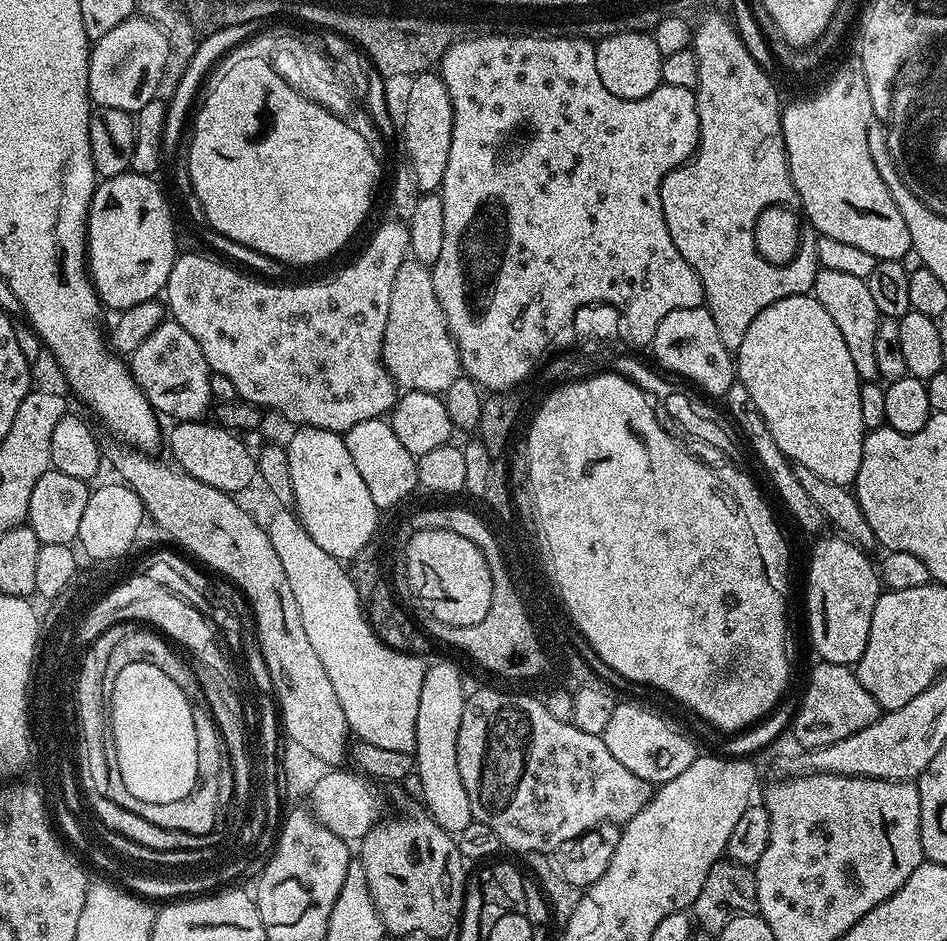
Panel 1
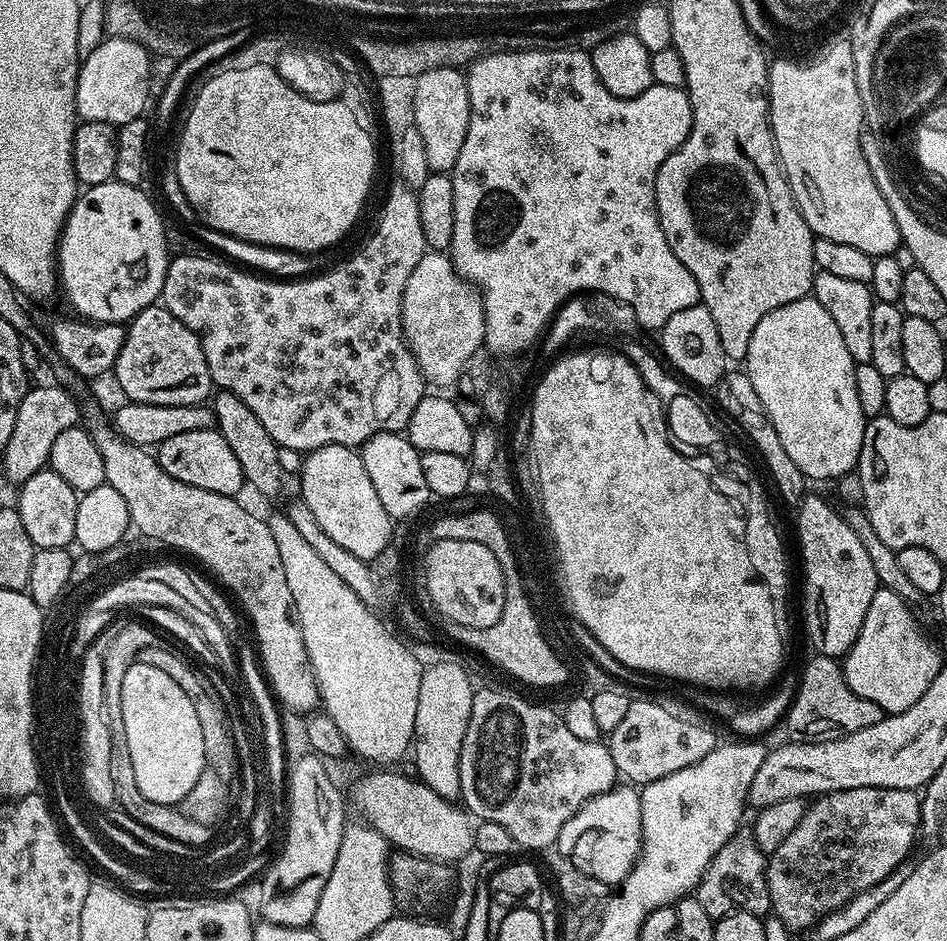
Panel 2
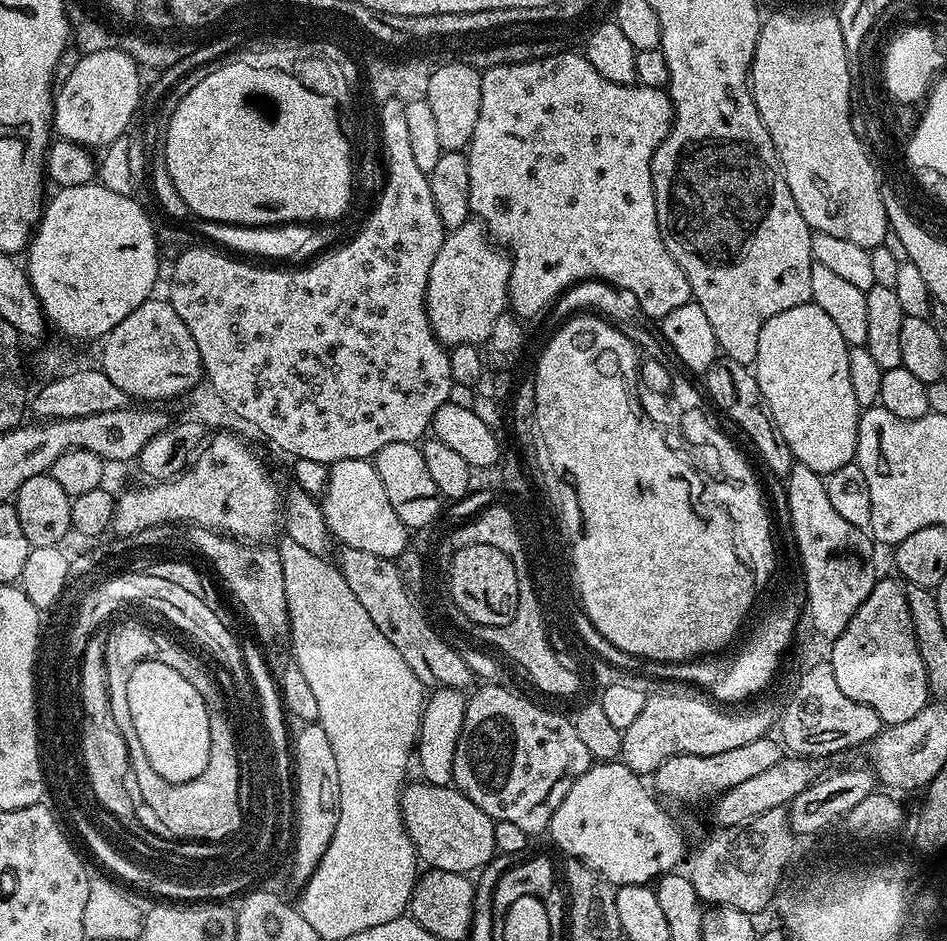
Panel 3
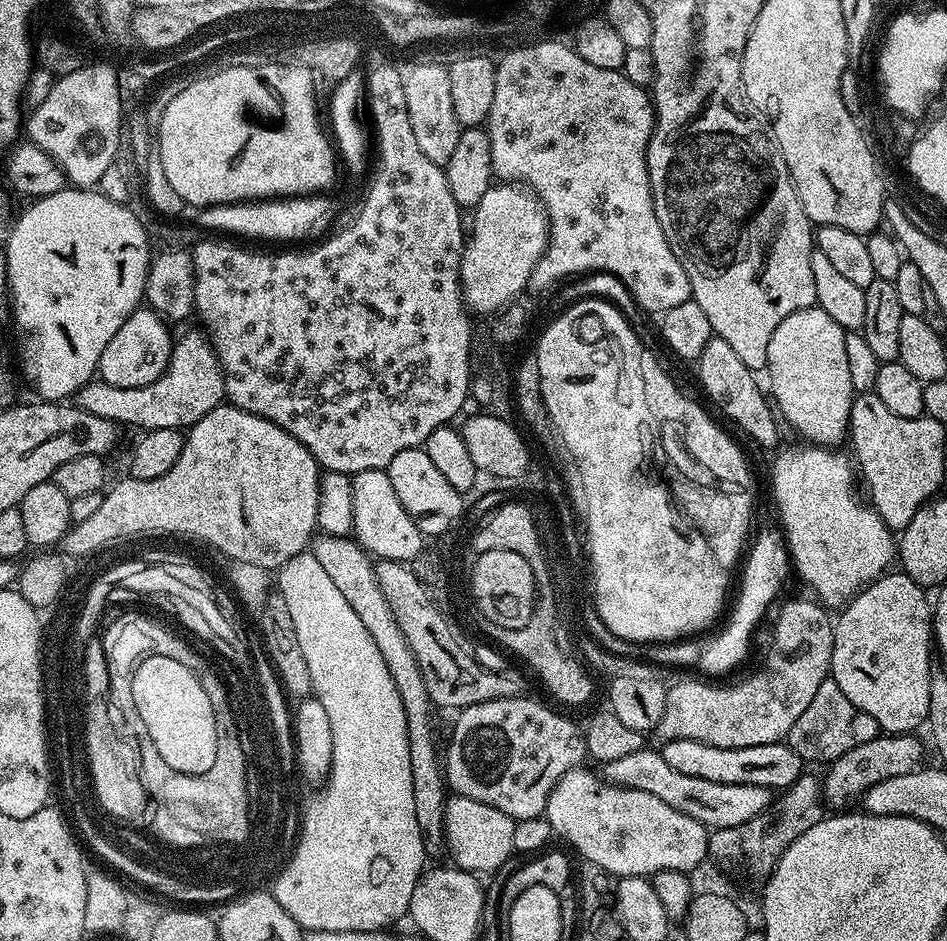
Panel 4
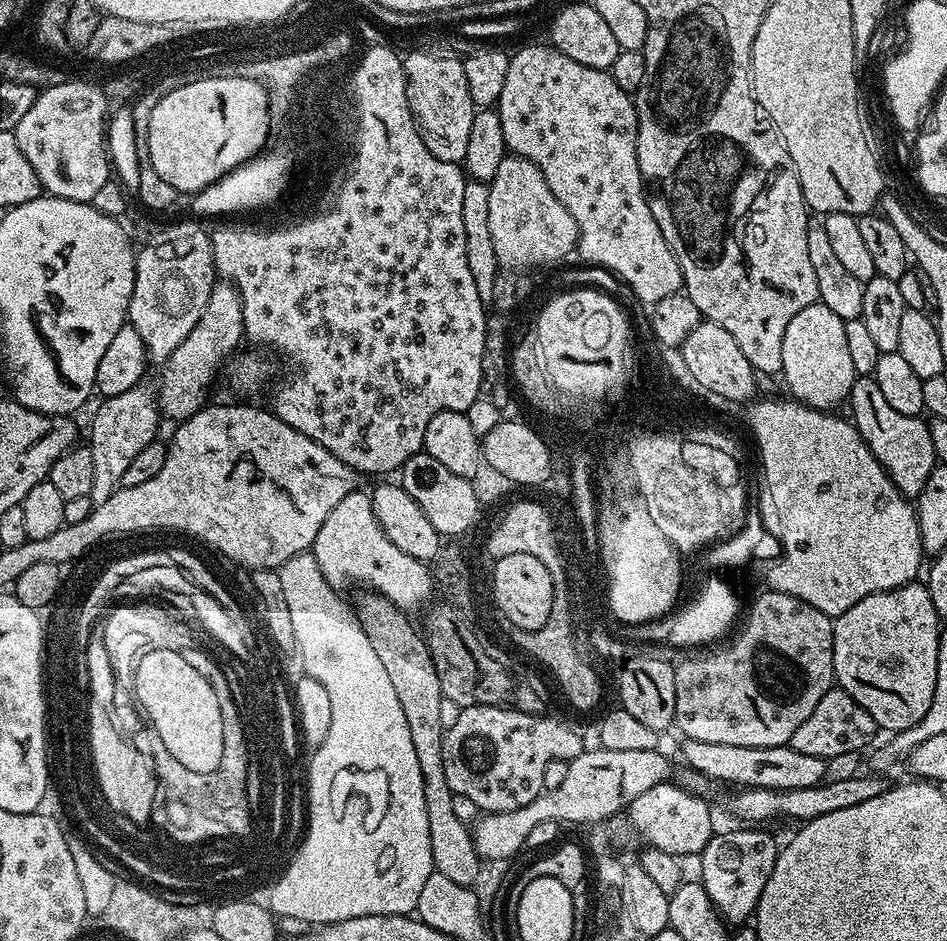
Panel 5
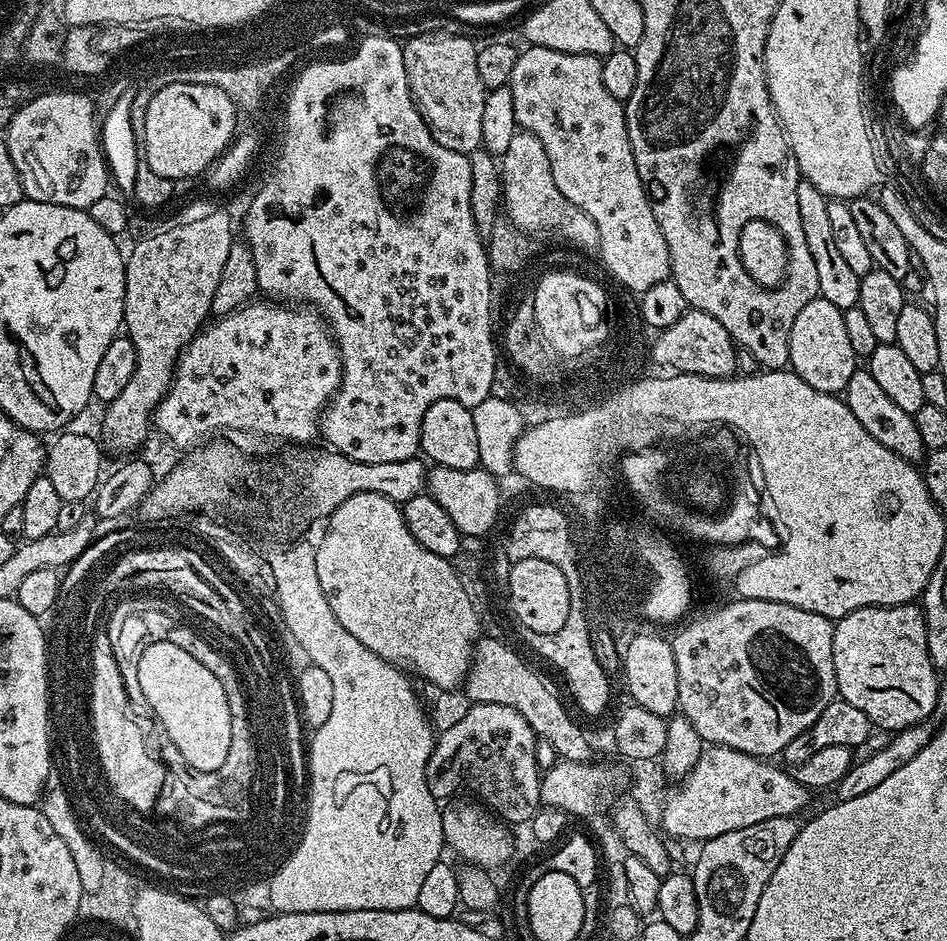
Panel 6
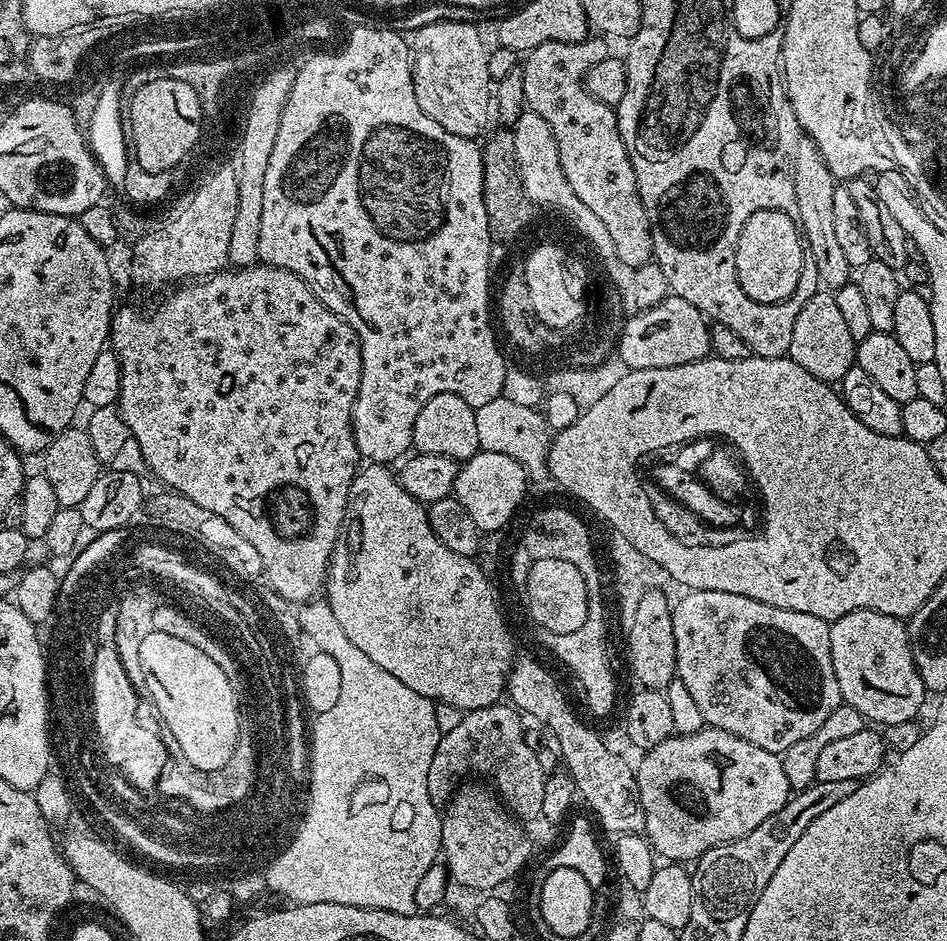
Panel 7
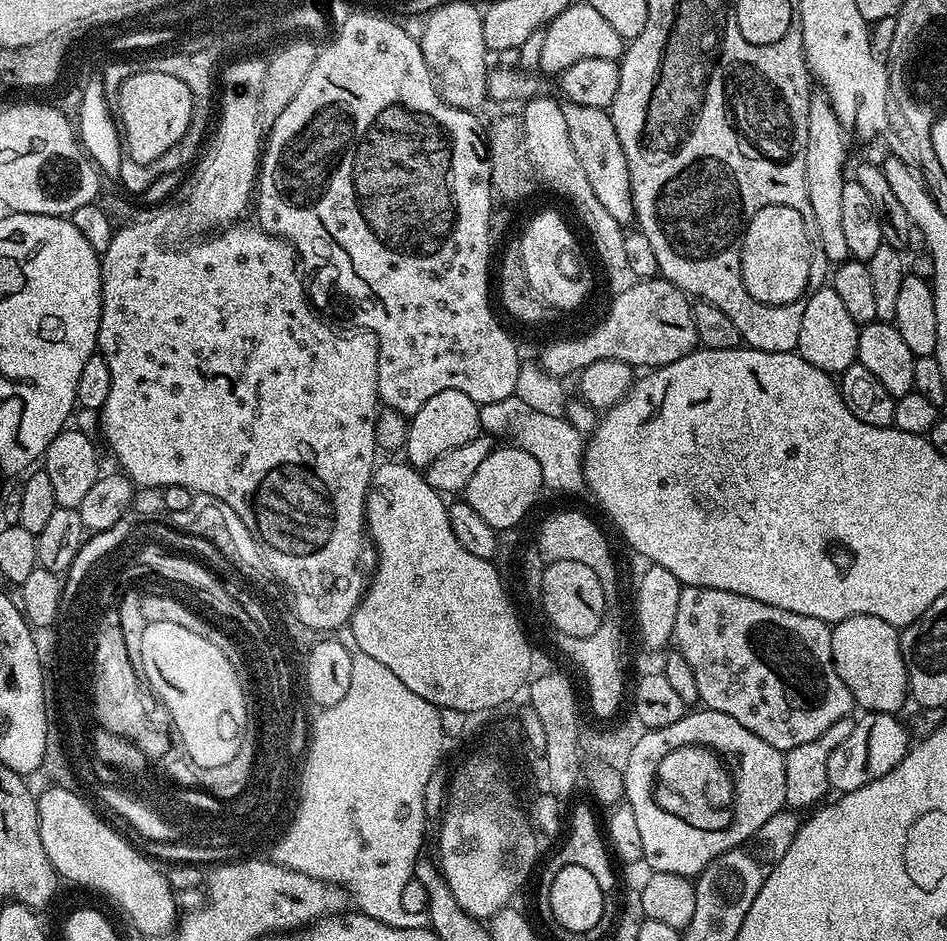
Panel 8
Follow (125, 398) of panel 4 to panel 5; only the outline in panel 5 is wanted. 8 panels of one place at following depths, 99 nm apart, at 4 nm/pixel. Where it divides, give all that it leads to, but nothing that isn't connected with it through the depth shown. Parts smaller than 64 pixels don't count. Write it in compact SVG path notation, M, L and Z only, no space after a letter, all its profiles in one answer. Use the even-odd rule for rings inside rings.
M218 282L212 287L210 302L206 302L202 318L198 318L194 330L186 334L186 342L182 342L182 346L178 346L178 350L174 350L174 354L166 362L164 377L158 383L161 413L167 419L169 416L172 422L179 422L189 420L197 410L205 407L209 403L208 391L211 390L216 375L225 371L226 361L233 355L232 348L238 347L240 340L244 339L242 302L238 290L233 284Z

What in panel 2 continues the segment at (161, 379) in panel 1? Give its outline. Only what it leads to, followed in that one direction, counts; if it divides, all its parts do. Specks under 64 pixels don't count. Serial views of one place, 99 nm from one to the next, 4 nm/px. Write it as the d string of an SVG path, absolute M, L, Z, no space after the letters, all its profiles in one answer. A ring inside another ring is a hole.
M163 306L143 308L132 317L116 359L115 376L133 404L190 406L205 403L214 392L210 366L206 366L199 338Z

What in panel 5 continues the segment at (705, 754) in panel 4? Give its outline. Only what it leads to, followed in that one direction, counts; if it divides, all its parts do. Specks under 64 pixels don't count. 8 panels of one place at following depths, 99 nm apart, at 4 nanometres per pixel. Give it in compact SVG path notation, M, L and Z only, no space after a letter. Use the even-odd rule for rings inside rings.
M687 738L681 739L679 741L680 752L684 755L683 763L689 768L693 768L696 772L701 772L706 774L714 782L720 782L720 780L725 780L728 784L740 784L736 786L747 786L750 788L773 788L781 792L782 790L794 790L795 788L812 788L815 784L821 783L824 780L824 765L826 761L822 758L814 758L814 754L798 754L798 750L794 750L790 746L785 746L782 748L751 748L750 746L721 746L715 744L714 742L698 742L697 740L689 740Z

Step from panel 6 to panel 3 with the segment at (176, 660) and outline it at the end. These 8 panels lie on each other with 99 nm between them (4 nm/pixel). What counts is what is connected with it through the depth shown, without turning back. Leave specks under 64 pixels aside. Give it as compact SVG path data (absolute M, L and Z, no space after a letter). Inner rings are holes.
M141 660L132 668L126 699L130 718L134 718L134 730L138 730L138 739L142 741L142 750L146 750L150 766L154 766L160 777L166 782L185 784L206 770L206 762L210 758L210 718L199 690L183 671L170 670L170 666L162 666L162 662L157 660Z

